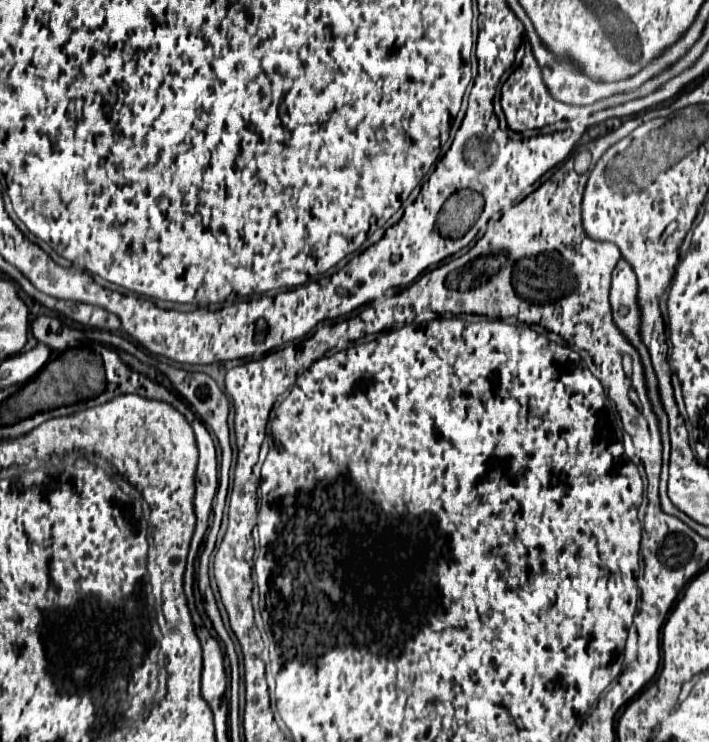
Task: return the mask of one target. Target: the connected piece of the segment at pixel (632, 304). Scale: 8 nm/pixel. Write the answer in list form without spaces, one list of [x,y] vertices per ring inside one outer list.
[[[620,260],[612,272],[610,304],[612,304],[612,312],[614,312],[614,322],[618,324],[622,334],[638,348],[638,352],[642,356],[648,384],[658,386],[648,348],[640,340],[640,308],[636,306],[636,274],[634,274],[632,266],[628,266],[626,260]]]

